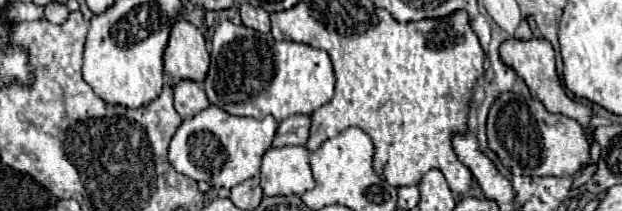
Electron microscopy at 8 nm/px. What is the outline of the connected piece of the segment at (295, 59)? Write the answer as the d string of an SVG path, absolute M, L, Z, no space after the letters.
M230 20L222 22L212 38L210 50L210 70L204 80L204 92L210 104L222 108L234 116L250 116L262 120L264 116L274 116L278 122L292 114L312 114L320 106L328 104L334 96L334 70L326 50L312 48L298 42L276 42L270 36L262 38L256 30L246 26L236 26Z

